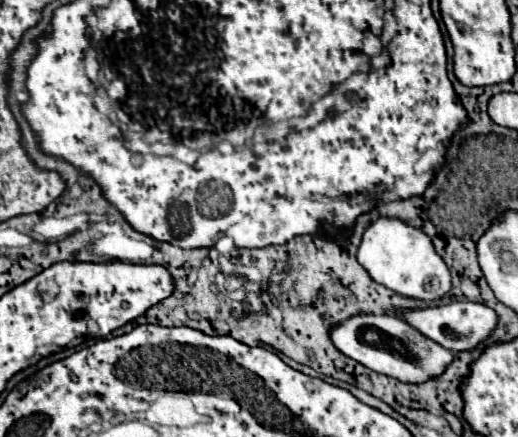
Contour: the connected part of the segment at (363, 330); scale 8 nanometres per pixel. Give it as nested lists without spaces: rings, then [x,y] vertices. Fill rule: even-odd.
[[[355,314],[347,318],[345,322],[339,322],[329,330],[333,346],[353,358],[355,362],[361,362],[363,366],[393,376],[401,382],[425,382],[427,378],[433,378],[445,370],[445,366],[453,360],[453,354],[439,346],[437,342],[425,338],[419,330],[409,326],[405,320],[389,316],[389,314]]]

